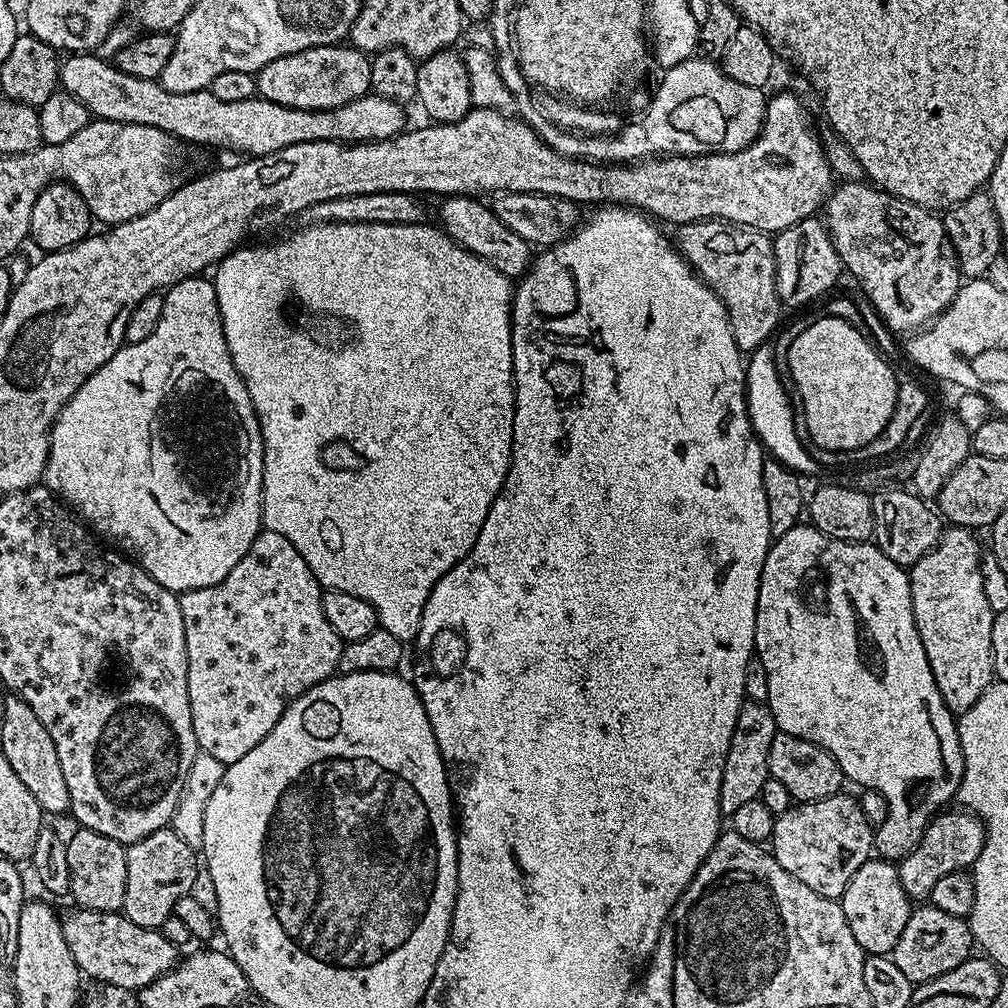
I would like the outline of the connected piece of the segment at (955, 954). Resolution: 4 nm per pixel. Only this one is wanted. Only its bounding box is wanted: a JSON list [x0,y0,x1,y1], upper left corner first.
[890,902,974,986]

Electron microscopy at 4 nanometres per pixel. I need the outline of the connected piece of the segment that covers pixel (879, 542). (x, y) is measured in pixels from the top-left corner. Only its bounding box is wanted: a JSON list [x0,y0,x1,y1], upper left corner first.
[871,488,946,566]

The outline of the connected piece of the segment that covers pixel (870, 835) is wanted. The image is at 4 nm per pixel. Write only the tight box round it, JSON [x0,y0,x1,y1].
[770,794,874,900]

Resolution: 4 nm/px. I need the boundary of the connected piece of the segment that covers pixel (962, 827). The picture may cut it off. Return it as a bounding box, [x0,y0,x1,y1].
[899,810,984,902]

